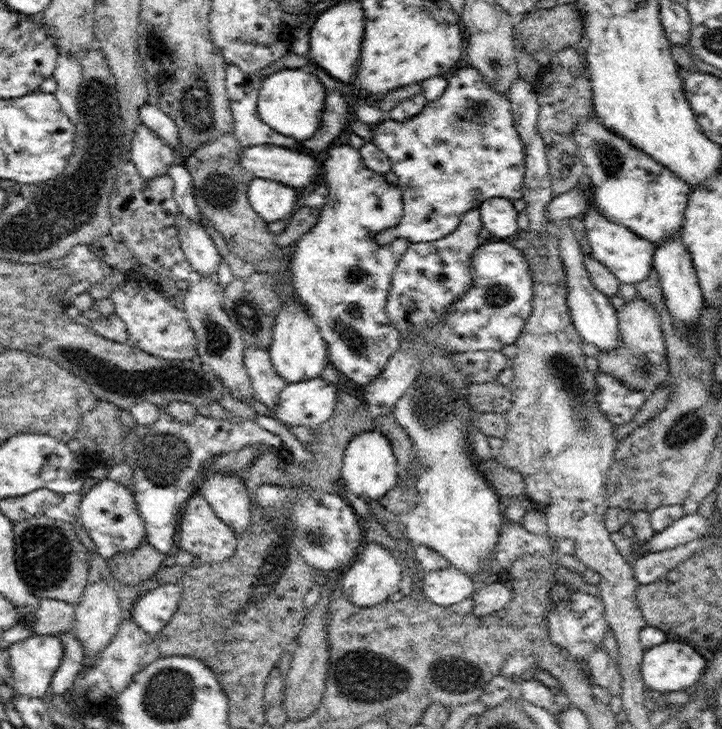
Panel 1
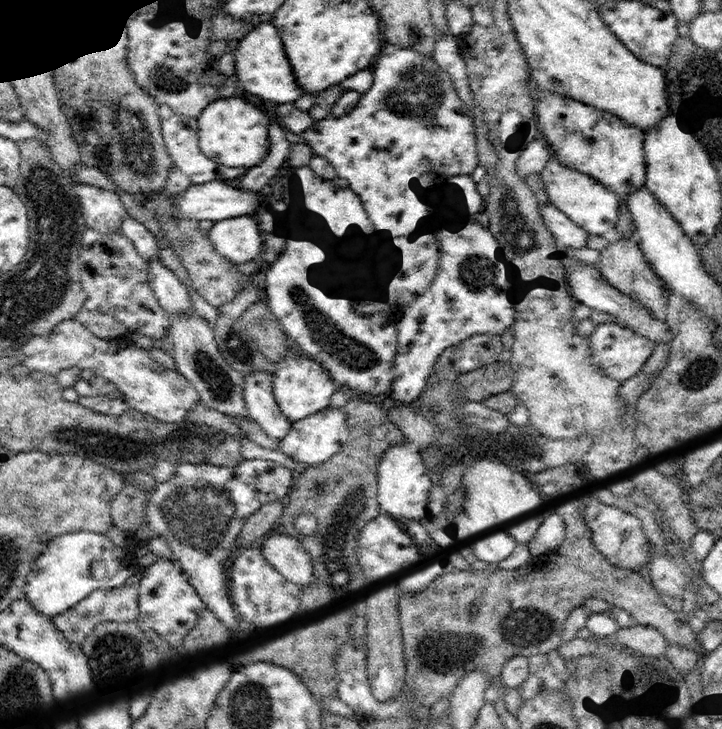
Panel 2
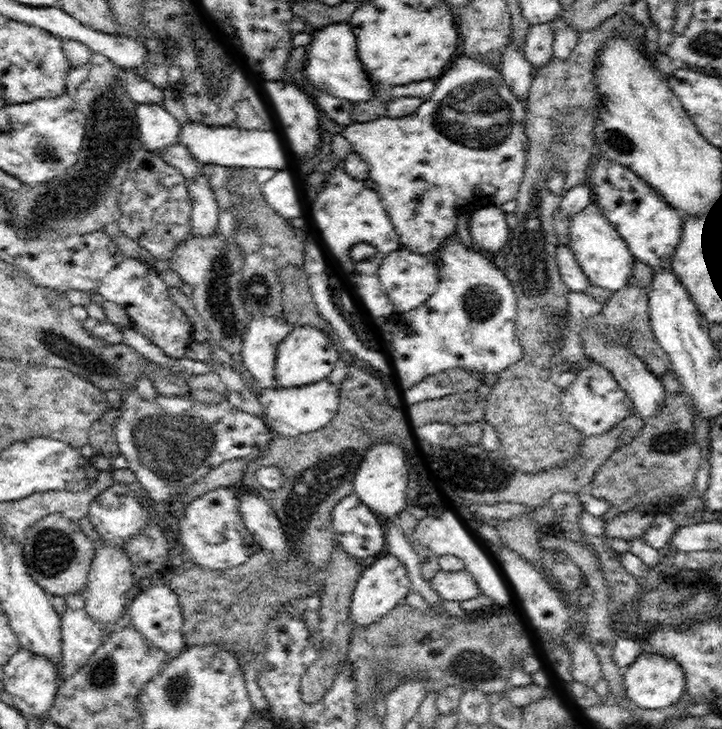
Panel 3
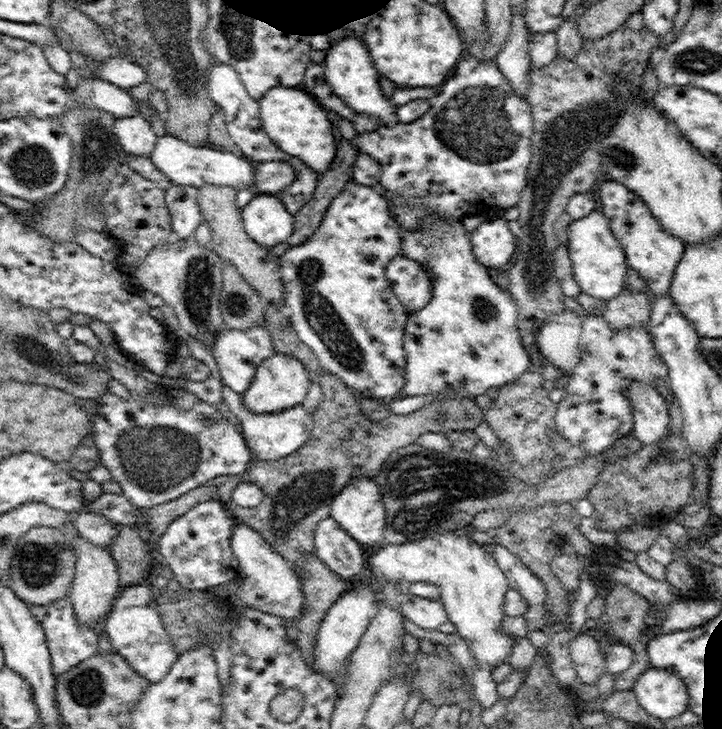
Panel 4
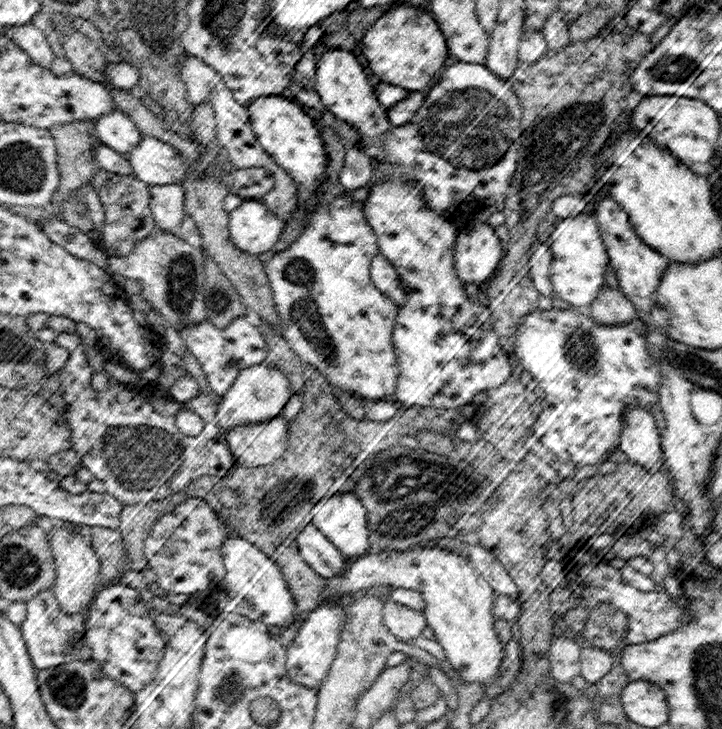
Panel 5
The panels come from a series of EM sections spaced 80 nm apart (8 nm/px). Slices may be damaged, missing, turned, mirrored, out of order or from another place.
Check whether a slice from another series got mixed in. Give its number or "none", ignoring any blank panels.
none

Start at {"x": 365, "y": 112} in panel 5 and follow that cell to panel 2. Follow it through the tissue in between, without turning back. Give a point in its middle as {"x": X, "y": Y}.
{"x": 262, "y": 67}

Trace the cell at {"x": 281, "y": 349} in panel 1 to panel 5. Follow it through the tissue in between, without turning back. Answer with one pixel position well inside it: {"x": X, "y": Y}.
{"x": 260, "y": 393}

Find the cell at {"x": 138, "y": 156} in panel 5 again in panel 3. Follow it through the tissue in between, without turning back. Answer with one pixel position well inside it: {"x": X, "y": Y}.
{"x": 236, "y": 148}

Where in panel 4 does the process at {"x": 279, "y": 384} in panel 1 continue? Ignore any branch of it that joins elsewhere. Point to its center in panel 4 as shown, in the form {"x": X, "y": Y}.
{"x": 239, "y": 354}

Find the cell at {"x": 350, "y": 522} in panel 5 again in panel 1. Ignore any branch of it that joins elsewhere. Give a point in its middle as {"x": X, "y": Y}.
{"x": 370, "y": 470}

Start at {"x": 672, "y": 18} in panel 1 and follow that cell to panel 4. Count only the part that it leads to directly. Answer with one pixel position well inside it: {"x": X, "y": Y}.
{"x": 658, "y": 14}

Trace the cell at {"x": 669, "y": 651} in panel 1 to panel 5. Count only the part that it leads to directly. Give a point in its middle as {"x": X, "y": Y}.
{"x": 645, "y": 703}

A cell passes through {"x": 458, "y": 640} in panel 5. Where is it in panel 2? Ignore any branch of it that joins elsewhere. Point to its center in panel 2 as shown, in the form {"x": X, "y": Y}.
{"x": 504, "y": 510}

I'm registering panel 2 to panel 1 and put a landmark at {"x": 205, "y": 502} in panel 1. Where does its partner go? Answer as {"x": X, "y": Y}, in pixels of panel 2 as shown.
{"x": 252, "y": 557}

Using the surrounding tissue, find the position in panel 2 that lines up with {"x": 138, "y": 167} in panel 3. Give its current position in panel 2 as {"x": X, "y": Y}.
{"x": 90, "y": 242}

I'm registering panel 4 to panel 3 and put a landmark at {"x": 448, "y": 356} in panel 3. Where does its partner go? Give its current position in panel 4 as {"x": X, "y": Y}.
{"x": 451, "y": 364}

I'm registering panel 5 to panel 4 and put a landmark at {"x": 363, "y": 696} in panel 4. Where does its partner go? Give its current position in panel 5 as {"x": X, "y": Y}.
{"x": 343, "y": 700}

